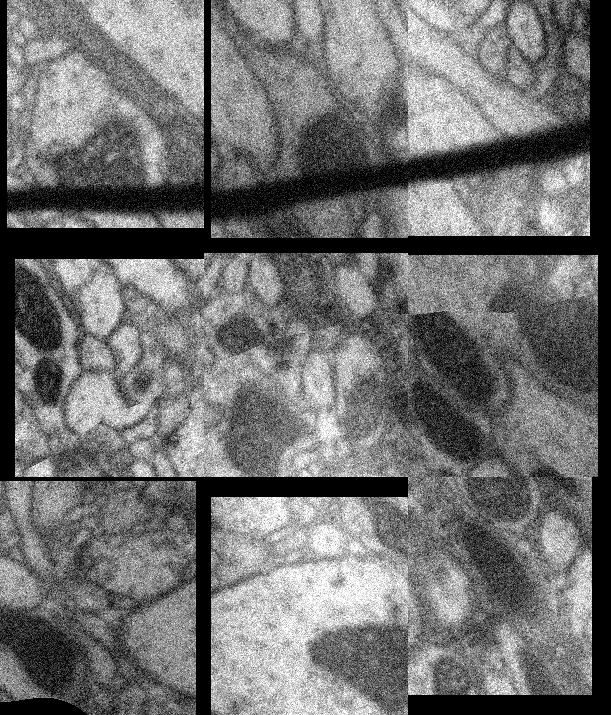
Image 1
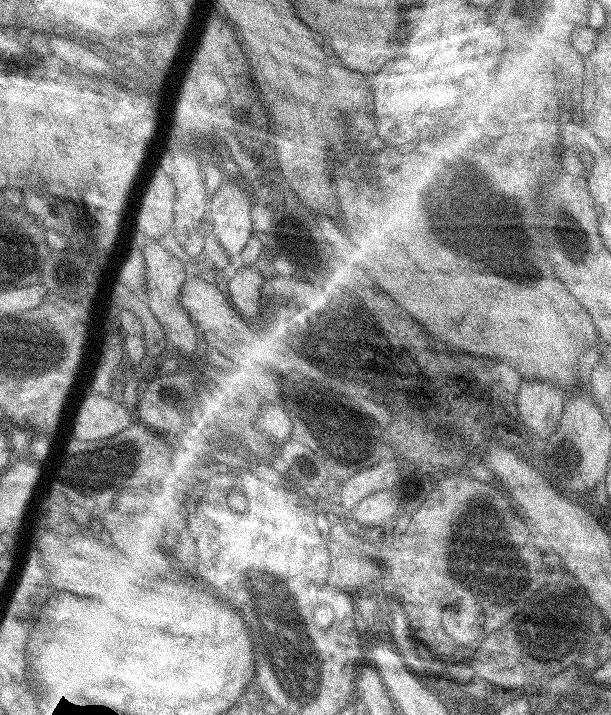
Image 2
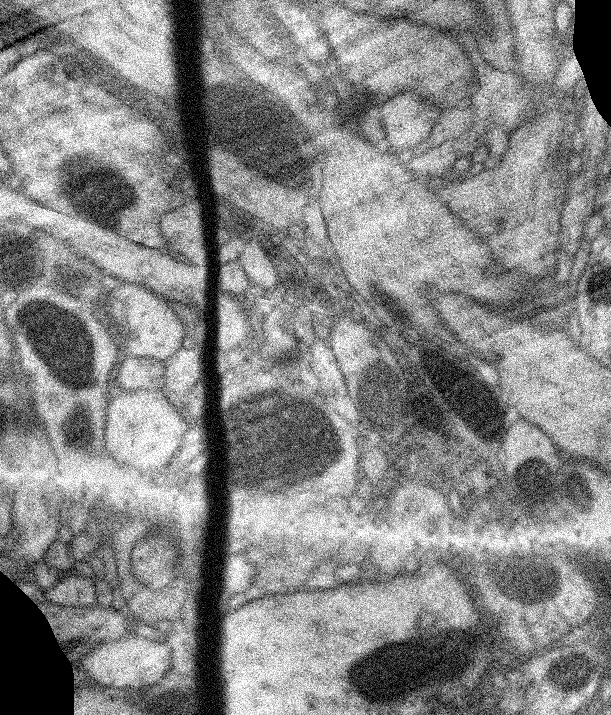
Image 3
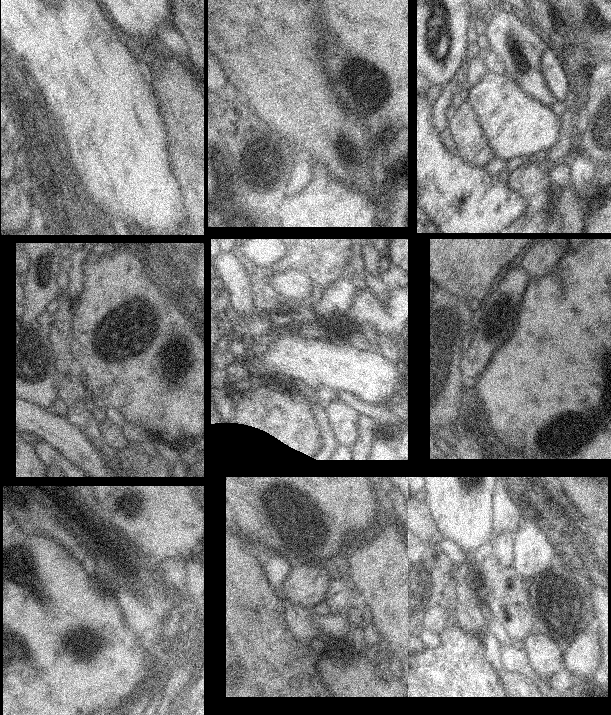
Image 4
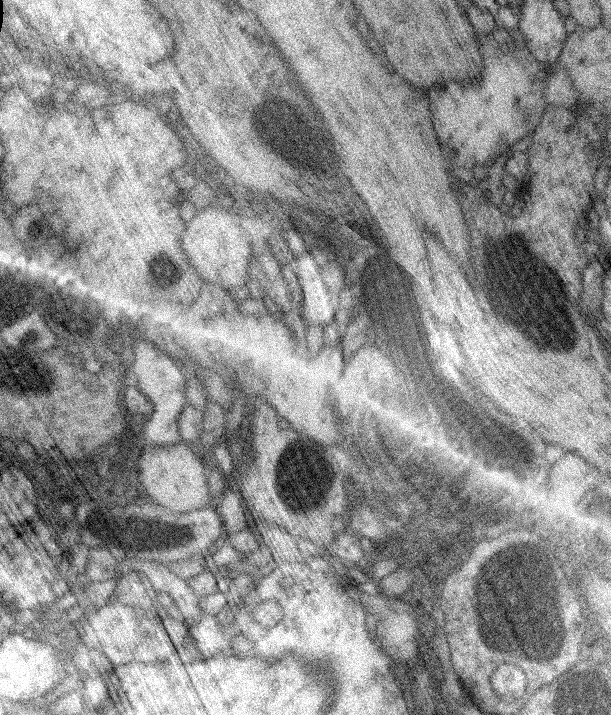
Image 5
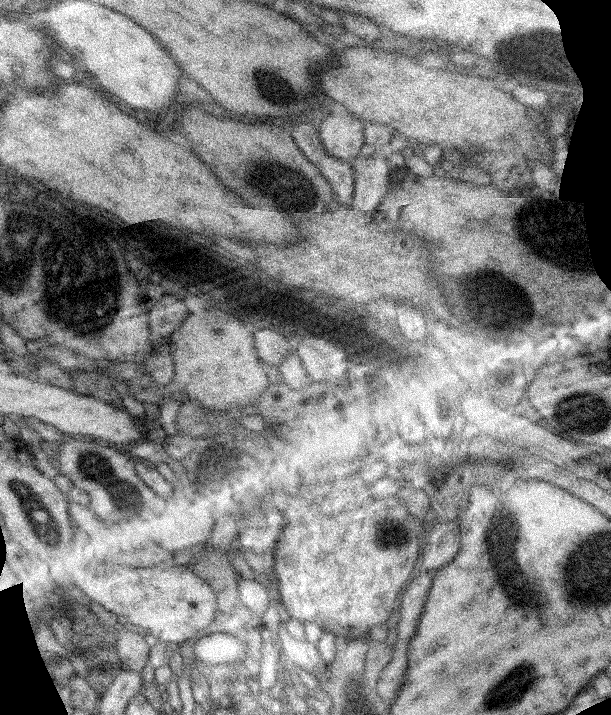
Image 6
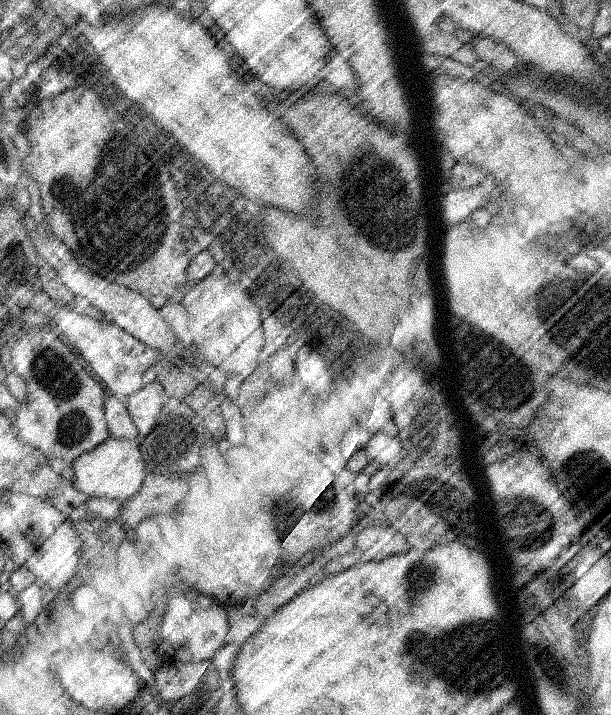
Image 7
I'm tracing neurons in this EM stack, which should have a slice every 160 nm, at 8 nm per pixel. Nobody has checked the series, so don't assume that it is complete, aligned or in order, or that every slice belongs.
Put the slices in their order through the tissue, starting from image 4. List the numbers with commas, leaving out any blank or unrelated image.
4, 6, 7, 1, 3, 5, 2

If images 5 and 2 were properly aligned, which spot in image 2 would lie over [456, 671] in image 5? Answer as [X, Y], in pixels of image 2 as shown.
[405, 609]

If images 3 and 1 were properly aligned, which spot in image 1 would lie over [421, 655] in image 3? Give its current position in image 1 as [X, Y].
[356, 648]

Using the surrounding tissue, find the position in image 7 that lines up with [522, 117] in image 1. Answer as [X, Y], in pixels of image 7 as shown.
[528, 71]

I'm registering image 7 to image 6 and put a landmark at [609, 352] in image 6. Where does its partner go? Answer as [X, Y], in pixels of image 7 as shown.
[579, 476]

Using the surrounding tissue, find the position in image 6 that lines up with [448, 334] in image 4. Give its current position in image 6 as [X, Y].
[364, 678]

